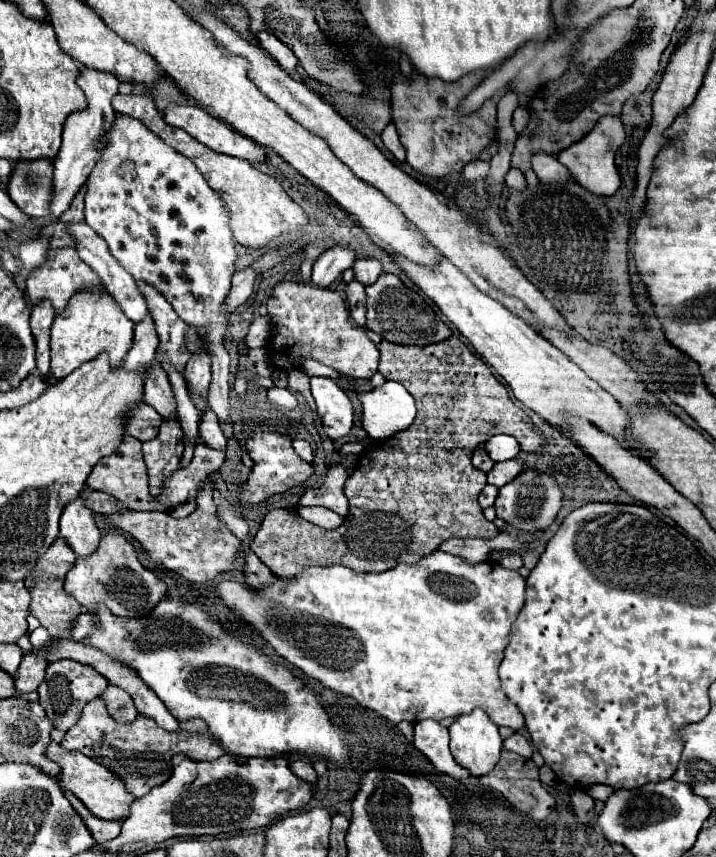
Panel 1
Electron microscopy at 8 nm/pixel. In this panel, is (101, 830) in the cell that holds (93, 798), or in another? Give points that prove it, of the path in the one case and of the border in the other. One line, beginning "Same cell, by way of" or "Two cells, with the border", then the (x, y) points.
Two cells, with the border (65, 792), (69, 790), (70, 792), (75, 794), (87, 806), (87, 809), (91, 811), (93, 815), (99, 817), (99, 819), (122, 822)

